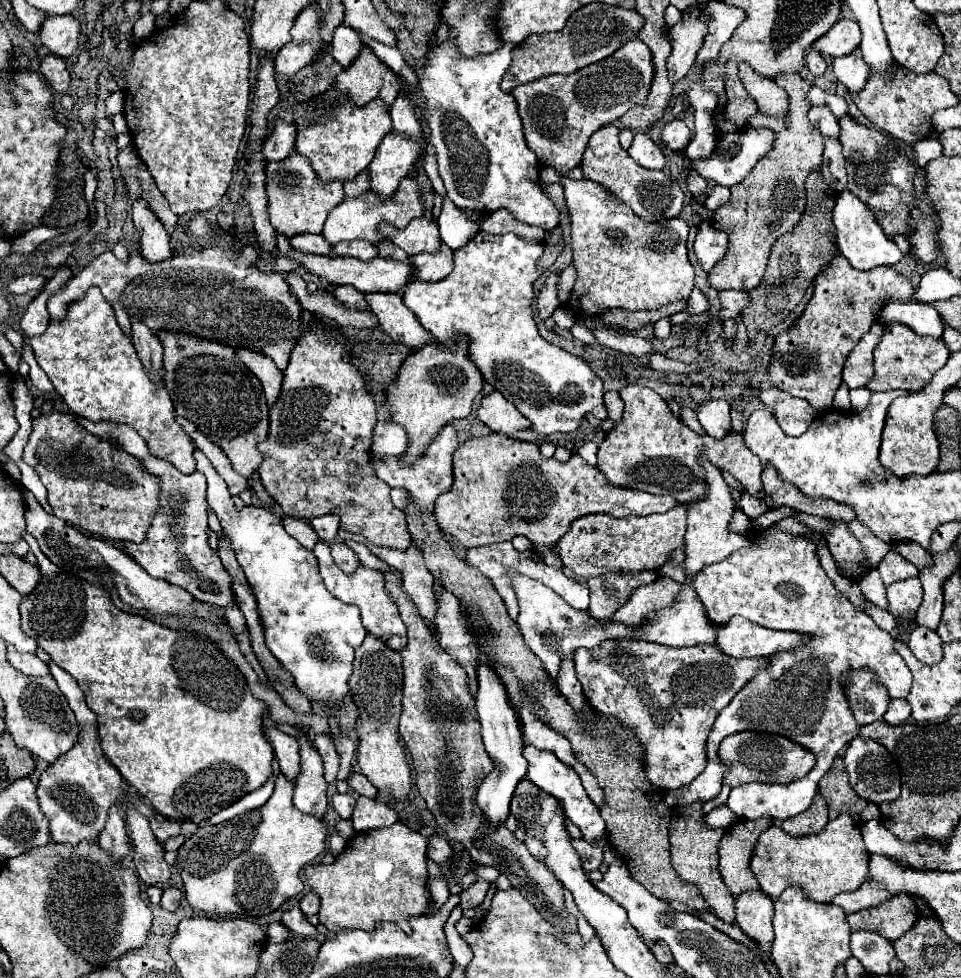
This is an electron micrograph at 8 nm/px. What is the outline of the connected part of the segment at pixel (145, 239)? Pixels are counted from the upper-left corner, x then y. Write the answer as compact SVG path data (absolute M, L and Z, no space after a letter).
M143 198L133 202L133 222L139 230L141 254L145 260L165 260L171 256L169 234Z

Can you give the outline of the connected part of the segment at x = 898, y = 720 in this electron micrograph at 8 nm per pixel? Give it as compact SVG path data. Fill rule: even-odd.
M897 698L897 700L889 702L889 708L885 712L885 722L893 724L893 726L899 726L899 724L907 722L909 716L911 716L909 702L905 698Z

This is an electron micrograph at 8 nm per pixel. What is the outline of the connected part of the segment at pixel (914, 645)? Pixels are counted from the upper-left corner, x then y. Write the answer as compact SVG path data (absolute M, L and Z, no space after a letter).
M915 626L915 630L909 636L909 648L923 664L937 664L937 662L941 662L941 656L943 656L941 644L943 642L937 636L937 632L921 628L921 626Z

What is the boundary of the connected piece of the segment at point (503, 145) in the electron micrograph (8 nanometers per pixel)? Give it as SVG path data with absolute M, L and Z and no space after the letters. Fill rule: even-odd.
M447 38L443 44L429 50L427 56L417 64L421 90L413 92L413 88L405 86L405 92L413 100L417 116L421 116L419 106L427 104L427 124L431 128L431 144L435 146L437 152L439 174L445 182L449 198L455 202L457 208L475 210L479 214L505 208L517 220L523 220L533 226L541 226L545 228L545 232L551 232L555 226L559 226L559 210L541 192L539 162L537 156L525 144L523 124L517 114L515 98L507 92L501 92L499 88L499 82L511 64L511 50L513 44L503 44L497 52L467 58L461 56L461 52L457 52L455 40Z

